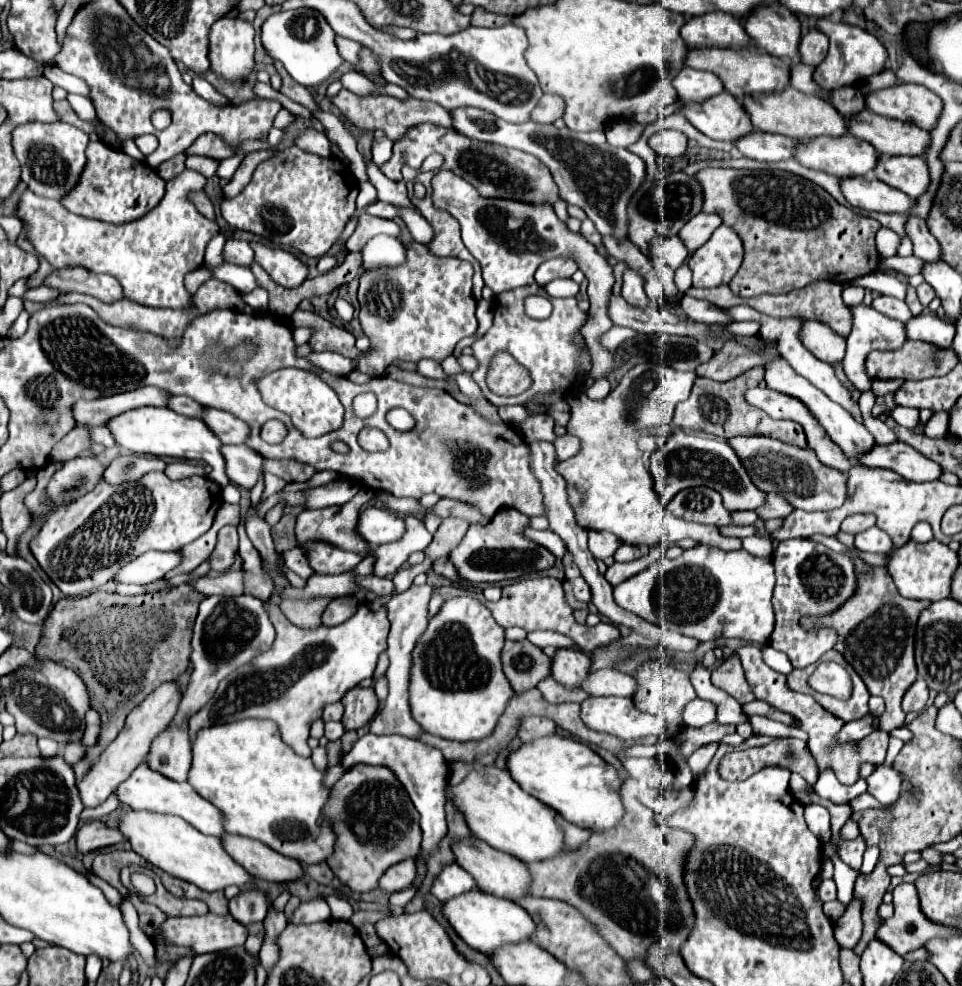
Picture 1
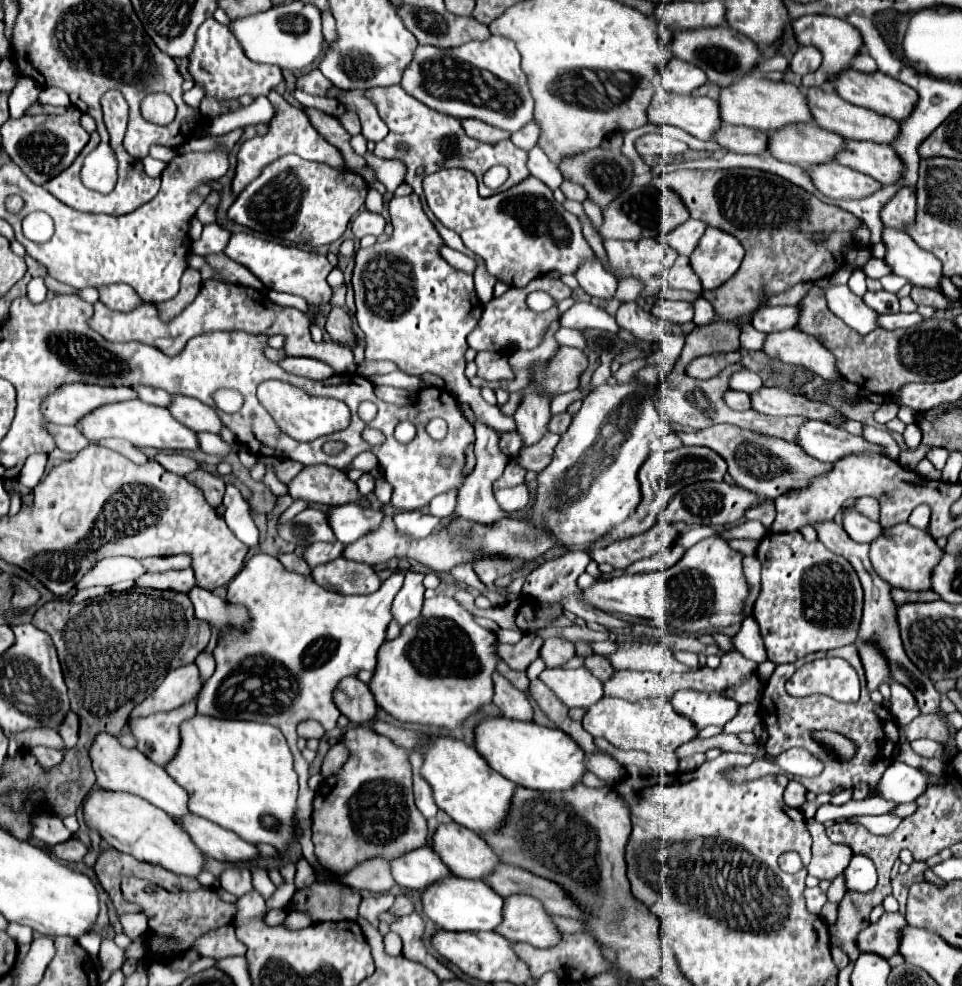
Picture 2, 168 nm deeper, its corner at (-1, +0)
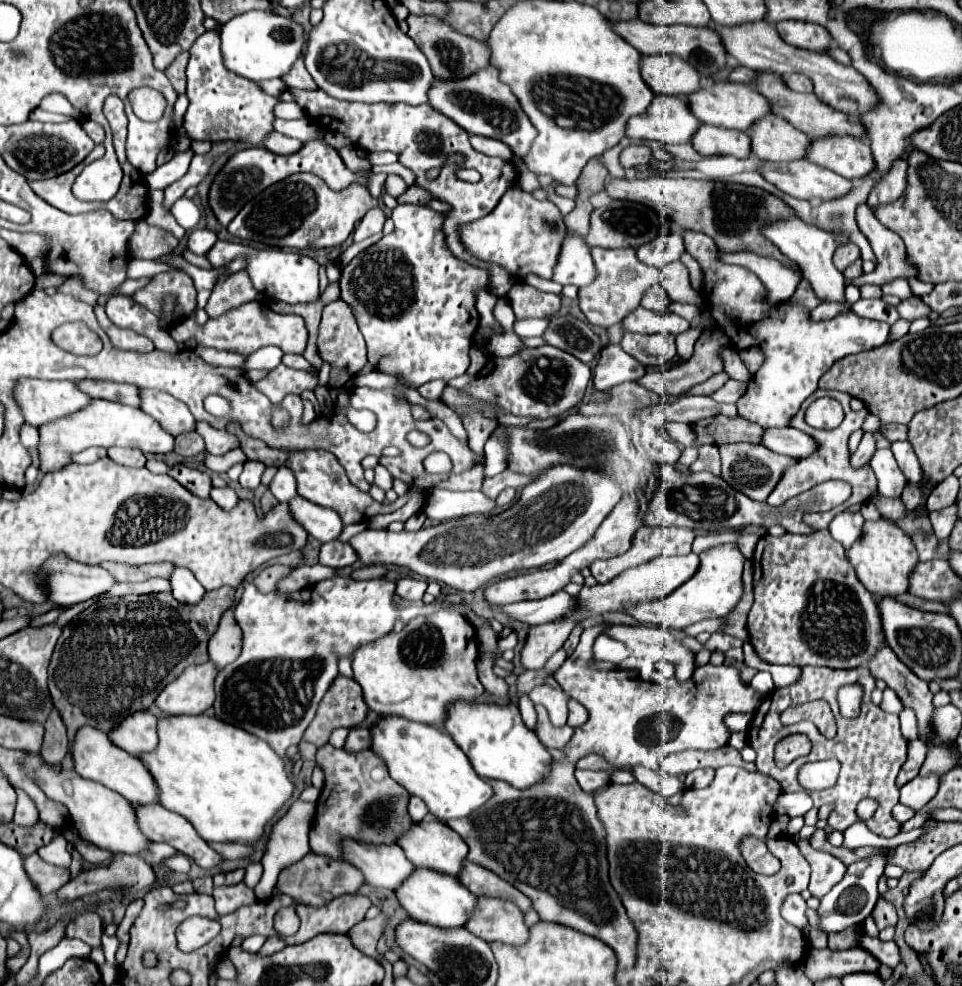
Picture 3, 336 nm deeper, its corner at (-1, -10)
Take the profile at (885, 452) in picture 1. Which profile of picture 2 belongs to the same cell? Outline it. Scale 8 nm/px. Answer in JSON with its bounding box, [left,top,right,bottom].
[797,420,887,462]

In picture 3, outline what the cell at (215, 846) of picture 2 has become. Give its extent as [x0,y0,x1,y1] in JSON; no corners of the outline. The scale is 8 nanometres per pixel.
[133,804,223,868]

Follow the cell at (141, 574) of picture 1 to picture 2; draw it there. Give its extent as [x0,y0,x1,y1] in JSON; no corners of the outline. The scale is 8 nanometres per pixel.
[77,556,147,588]

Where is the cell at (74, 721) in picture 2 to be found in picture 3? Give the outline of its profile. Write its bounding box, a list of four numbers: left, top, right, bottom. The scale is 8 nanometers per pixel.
[41,712,69,764]

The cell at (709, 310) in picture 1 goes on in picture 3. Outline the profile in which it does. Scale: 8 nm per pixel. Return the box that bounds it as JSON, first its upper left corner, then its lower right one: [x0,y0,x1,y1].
[621,308,689,334]

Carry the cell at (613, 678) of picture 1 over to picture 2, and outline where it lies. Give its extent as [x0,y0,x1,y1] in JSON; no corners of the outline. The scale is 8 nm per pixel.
[539,668,603,708]

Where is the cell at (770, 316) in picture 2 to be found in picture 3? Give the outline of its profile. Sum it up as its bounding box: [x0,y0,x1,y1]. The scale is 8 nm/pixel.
[811,302,845,320]

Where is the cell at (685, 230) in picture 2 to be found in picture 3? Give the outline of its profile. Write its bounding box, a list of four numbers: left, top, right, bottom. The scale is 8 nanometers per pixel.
[637,230,685,268]

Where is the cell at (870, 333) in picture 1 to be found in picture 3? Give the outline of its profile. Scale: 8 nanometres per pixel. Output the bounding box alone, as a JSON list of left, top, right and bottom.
[761,216,845,302]

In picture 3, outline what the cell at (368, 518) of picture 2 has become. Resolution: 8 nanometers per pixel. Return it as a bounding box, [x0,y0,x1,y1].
[289,496,343,542]

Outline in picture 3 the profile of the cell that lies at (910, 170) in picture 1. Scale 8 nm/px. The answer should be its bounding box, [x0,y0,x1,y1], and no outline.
[805,136,875,180]

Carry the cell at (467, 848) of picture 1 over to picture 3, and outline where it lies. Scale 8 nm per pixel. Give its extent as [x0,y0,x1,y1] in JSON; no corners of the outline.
[397,820,467,876]

